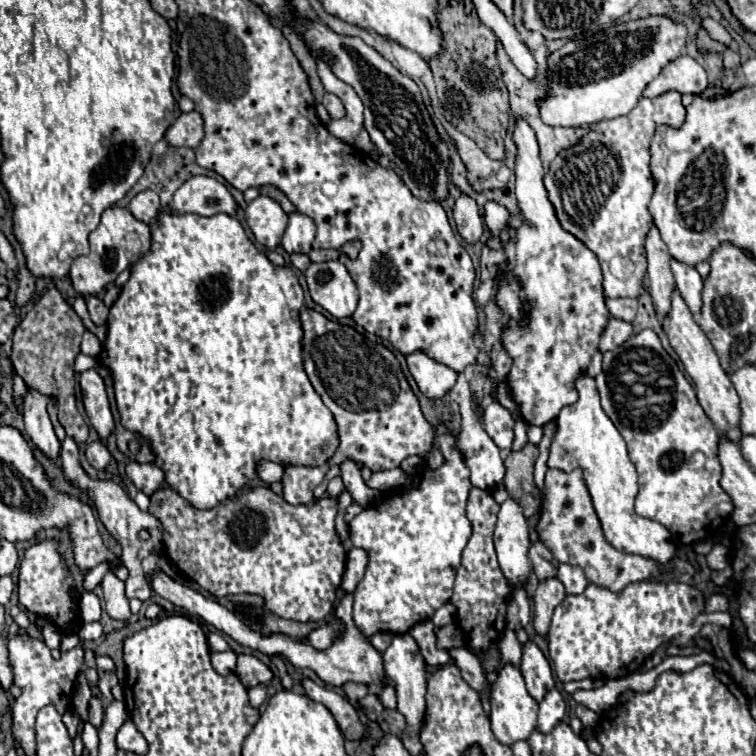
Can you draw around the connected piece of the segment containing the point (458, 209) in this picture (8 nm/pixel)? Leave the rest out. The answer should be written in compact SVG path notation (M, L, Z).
M460 196L454 204L454 222L458 234L468 242L476 244L482 238L482 218L478 214L478 206L470 196Z

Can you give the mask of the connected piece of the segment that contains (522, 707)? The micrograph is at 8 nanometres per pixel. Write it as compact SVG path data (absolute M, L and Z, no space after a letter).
M506 664L500 672L496 682L492 684L492 696L490 696L490 722L492 732L500 744L512 746L518 740L528 740L530 734L536 730L536 714L538 714L538 702L528 694L524 686L524 678L520 670L512 664Z

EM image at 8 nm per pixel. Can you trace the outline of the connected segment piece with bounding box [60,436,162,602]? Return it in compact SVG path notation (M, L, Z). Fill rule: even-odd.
M68 436L62 440L60 460L62 460L62 470L64 470L66 480L68 480L74 488L78 488L78 490L82 490L82 492L86 492L86 494L90 496L90 500L92 500L94 506L96 506L96 512L98 512L100 522L106 526L106 530L108 530L108 532L116 538L116 542L122 546L122 554L120 554L119 562L130 570L130 576L128 576L128 580L126 580L126 596L128 596L128 598L138 598L138 600L142 600L142 602L148 602L148 600L150 600L150 584L148 584L148 580L144 578L140 560L142 560L142 556L152 554L154 546L160 546L160 544L162 544L162 542L160 542L160 540L162 540L162 526L160 526L160 522L158 522L152 514L142 512L142 510L128 498L128 494L126 494L116 482L90 478L90 476L84 472L80 460L78 460L78 446L76 446L76 442L74 442L72 438L68 438ZM142 530L146 530L152 538L144 540L144 538L140 536Z

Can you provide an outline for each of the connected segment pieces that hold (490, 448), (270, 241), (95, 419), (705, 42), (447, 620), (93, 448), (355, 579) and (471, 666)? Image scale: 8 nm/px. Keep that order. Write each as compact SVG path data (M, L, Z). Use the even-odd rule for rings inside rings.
M464 374L458 376L458 382L456 386L452 388L456 396L456 402L460 406L460 414L462 414L462 430L460 434L456 436L456 448L458 452L462 454L468 470L470 470L470 480L476 488L482 488L482 490L494 490L502 478L504 478L504 462L502 462L502 456L500 456L500 448L492 442L492 438L486 434L486 430L482 428L482 422L476 414L476 408L472 404L472 394L470 394L470 388L468 388L468 382L464 378Z
M258 196L250 202L245 211L245 218L254 238L268 250L274 250L288 224L288 214L268 196Z
M92 368L80 374L80 388L82 388L82 402L86 414L102 440L106 440L114 430L114 420L108 404L108 396L104 390L104 382L100 374Z
M703 27L698 32L698 42L696 42L696 46L698 46L700 52L718 52L718 54L724 52L724 44L712 40Z
M448 602L448 604L444 604L434 616L432 616L432 622L434 622L434 626L446 626L446 624L452 624L454 622L454 606Z
M100 440L88 444L88 448L86 448L86 458L88 458L88 462L90 462L96 470L104 470L104 468L110 464L110 460L112 460L106 444L100 442Z
M352 548L348 552L346 558L346 572L344 572L344 580L342 580L342 588L346 592L352 592L356 588L356 584L364 578L364 570L368 564L368 552L362 548Z
M450 648L448 650L452 662L460 668L462 678L480 694L484 694L484 674L482 674L482 664L480 660L466 648Z

